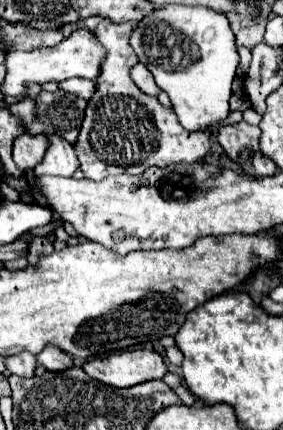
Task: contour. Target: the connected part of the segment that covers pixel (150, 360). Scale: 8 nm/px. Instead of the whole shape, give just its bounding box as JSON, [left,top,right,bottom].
[82,351,166,387]

